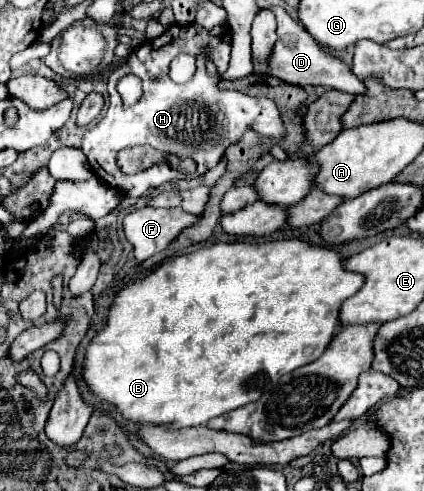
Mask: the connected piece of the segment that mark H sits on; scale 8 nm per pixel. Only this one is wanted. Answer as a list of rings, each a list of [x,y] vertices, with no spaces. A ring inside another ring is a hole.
[[[186,23],[186,25],[174,25],[172,37],[170,27],[156,39],[146,41],[138,49],[134,49],[126,63],[122,63],[108,79],[108,93],[110,93],[110,107],[106,117],[92,127],[84,139],[82,139],[82,151],[88,157],[88,163],[98,179],[102,179],[106,185],[120,189],[128,197],[142,197],[150,187],[160,187],[162,183],[174,181],[176,171],[172,169],[148,169],[148,173],[136,173],[136,175],[124,175],[118,171],[116,165],[116,153],[124,147],[134,145],[150,145],[158,151],[164,151],[168,155],[178,155],[180,159],[190,157],[196,161],[198,171],[196,175],[204,175],[208,169],[212,169],[222,157],[224,151],[238,143],[238,139],[244,135],[248,127],[258,131],[263,136],[282,138],[285,135],[284,125],[276,104],[268,98],[250,97],[238,91],[226,91],[220,89],[220,77],[226,71],[230,59],[230,29],[226,23],[222,27],[214,27],[212,31],[206,31],[204,27],[198,27],[198,23]],[[202,45],[208,45],[214,63],[218,67],[218,77],[210,77],[210,73],[204,69],[204,61],[196,61],[196,73],[188,83],[174,83],[168,75],[170,61],[180,55],[180,51],[198,57]],[[126,75],[136,75],[142,79],[142,97],[126,107],[122,103],[122,97],[118,95],[118,81]]]

